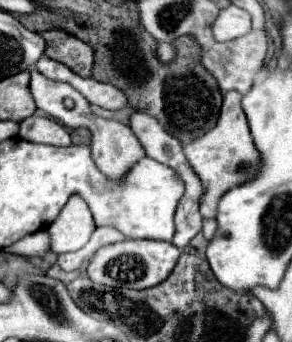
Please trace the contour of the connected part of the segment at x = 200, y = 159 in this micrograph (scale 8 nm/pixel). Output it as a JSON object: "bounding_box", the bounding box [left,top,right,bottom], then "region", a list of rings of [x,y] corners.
{"bounding_box":[184,92,262,218],"region":[[[226,92],[224,94],[224,104],[220,110],[218,124],[208,130],[204,136],[184,144],[184,154],[192,166],[192,170],[198,174],[204,186],[204,194],[200,200],[200,214],[204,218],[216,218],[216,208],[218,200],[234,186],[246,184],[252,178],[256,178],[258,170],[262,168],[262,158],[260,152],[254,146],[254,140],[248,130],[248,120],[244,116],[244,110],[240,106],[242,94],[238,92]]]}

